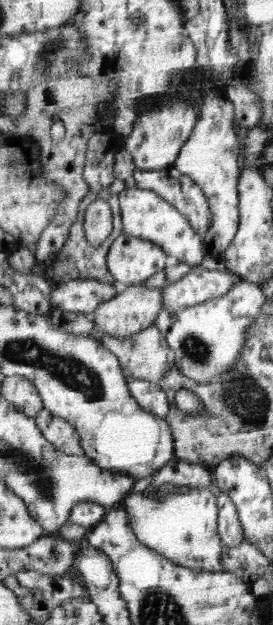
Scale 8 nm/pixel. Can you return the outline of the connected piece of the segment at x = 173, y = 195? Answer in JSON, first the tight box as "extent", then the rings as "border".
{"extent":[132,167,213,238],"border":[[[176,167],[157,171],[134,172],[132,181],[140,189],[155,191],[184,213],[201,237],[205,238],[213,221],[213,212],[205,191]]]}

